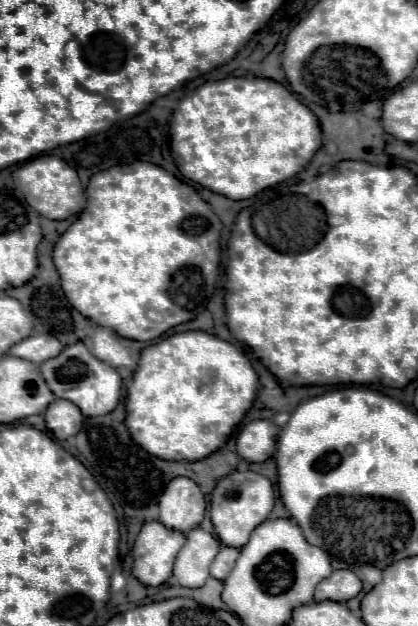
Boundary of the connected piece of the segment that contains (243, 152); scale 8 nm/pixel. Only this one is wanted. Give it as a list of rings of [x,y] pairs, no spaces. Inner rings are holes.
[[[225,78],[199,86],[179,102],[171,120],[171,152],[179,172],[231,200],[253,198],[261,190],[299,174],[321,146],[313,112],[285,86],[267,78]]]

